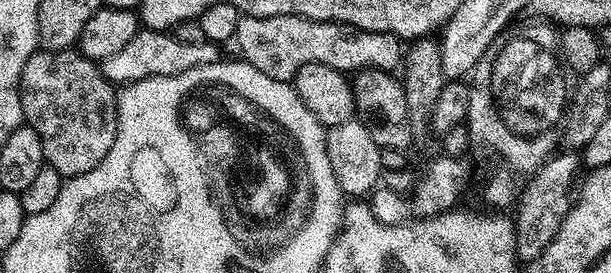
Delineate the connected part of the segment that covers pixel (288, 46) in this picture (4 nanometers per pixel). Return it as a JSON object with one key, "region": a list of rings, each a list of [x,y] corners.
{"region":[[[242,16],[237,24],[235,45],[240,59],[263,70],[267,78],[292,81],[299,66],[319,62],[346,74],[356,74],[364,68],[393,72],[402,63],[403,44],[397,37],[378,32],[359,30],[355,26],[333,22],[315,22],[311,18],[298,16],[276,16],[275,18],[251,18]]]}

